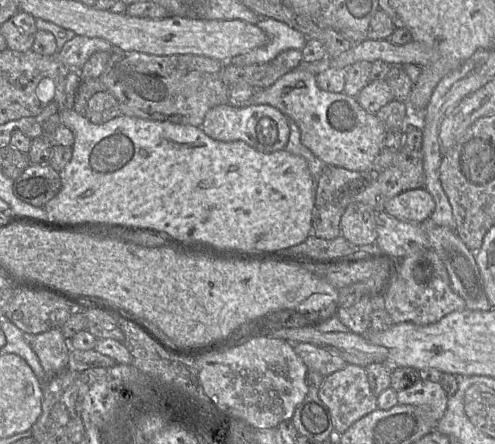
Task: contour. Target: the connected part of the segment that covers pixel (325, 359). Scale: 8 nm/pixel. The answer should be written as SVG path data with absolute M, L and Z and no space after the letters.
M309 343L292 344L292 347L309 371L318 372L324 377L344 369L347 365L342 358Z

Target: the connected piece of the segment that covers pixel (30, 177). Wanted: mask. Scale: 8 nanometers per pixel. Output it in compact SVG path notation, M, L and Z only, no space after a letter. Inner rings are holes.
M30 164L13 182L15 196L34 207L44 207L58 194L60 188L60 173L50 165Z

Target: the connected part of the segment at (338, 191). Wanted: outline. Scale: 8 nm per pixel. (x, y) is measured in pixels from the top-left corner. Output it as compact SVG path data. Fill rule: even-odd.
M382 149L372 167L366 171L350 171L336 166L325 166L315 195L312 211L312 234L332 240L341 235L340 222L348 205L355 202L366 204L376 212L384 211L385 204L398 194L425 187L422 158L409 158L401 151Z

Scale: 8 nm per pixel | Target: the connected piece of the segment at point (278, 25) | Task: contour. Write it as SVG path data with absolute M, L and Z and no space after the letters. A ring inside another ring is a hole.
M272 18L260 19L256 25L268 36L268 43L262 47L232 57L228 60L229 64L235 66L263 64L273 60L285 50L303 49L308 41L308 38L302 33Z

